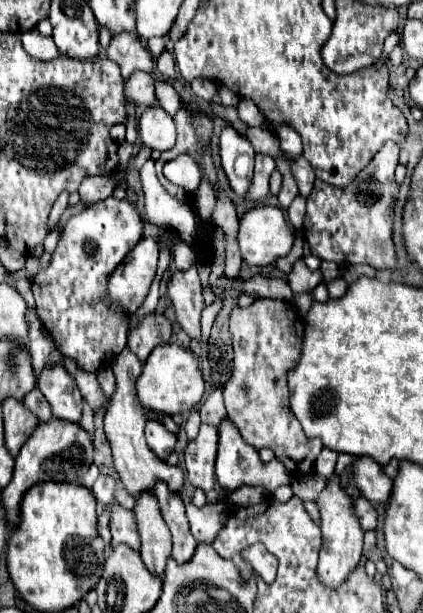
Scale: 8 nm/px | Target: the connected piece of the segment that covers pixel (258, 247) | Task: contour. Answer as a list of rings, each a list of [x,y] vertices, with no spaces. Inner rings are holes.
[[[271,205],[251,207],[239,219],[237,243],[239,243],[239,251],[241,251],[241,257],[245,263],[263,267],[263,265],[273,263],[277,257],[285,257],[291,251],[293,231],[291,231],[291,227],[287,227],[287,221],[279,207],[271,207]]]

